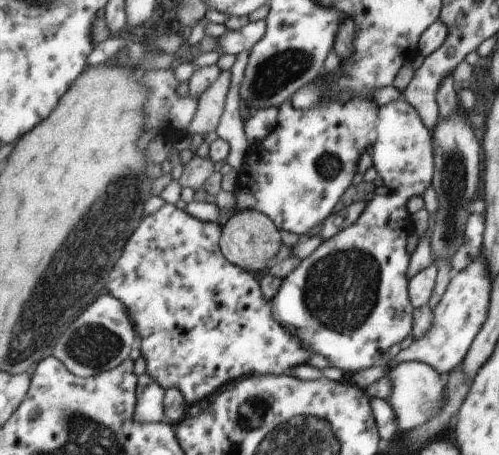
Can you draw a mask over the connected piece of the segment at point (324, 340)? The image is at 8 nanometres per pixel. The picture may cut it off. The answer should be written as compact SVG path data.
M404 97L394 101L394 103L388 103L387 105L380 106L380 121L376 126L376 141L372 145L372 163L377 174L384 181L384 187L388 189L388 193L385 195L375 194L374 198L370 200L362 215L356 219L352 225L345 227L342 231L339 231L334 237L323 240L323 242L316 248L316 251L305 257L301 263L289 273L282 280L282 285L278 293L270 300L270 308L274 311L274 317L280 325L284 325L287 329L292 329L292 333L296 333L296 337L300 337L300 341L304 341L304 345L308 345L308 349L312 349L312 353L322 355L330 361L330 365L342 369L344 373L348 375L354 374L356 371L368 369L372 367L394 343L402 342L402 339L406 339L406 335L410 335L412 331L412 303L410 303L410 297L408 297L408 251L406 251L406 239L408 239L408 227L410 227L410 213L406 209L406 203L410 197L423 196L424 191L428 187L433 187L432 181L435 177L435 149L434 138L431 135L431 129L428 129L427 125L424 125L423 118L419 113L416 113L416 109Z

